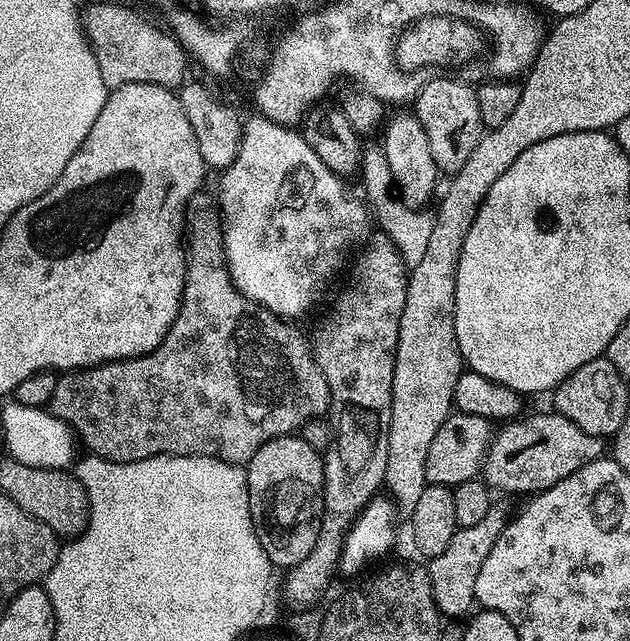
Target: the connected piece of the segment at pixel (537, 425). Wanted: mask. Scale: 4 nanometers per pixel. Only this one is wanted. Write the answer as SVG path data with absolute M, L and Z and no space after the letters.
M549 410L537 416L527 416L505 423L501 427L504 429L501 432L499 429L492 439L482 472L493 489L527 494L544 492L562 482L562 478L570 478L574 470L605 455L606 444L601 437L586 434L582 426L574 426L570 418L561 416L559 412Z

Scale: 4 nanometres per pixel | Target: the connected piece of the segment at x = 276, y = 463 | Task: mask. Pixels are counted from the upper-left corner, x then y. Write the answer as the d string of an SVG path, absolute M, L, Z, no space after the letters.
M303 435L279 436L260 447L254 458L248 460L246 471L250 514L258 542L273 566L281 570L292 568L314 550L324 522L324 456L316 452Z

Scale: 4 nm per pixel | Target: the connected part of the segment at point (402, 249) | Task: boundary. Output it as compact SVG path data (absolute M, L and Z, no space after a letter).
M379 143L363 145L358 176L364 179L365 193L363 192L363 195L374 213L375 221L379 227L380 224L384 227L383 235L391 240L392 245L396 248L396 253L404 259L405 265L417 264L423 258L426 246L430 243L430 234L434 231L435 215L431 211L405 204L400 199L396 184L390 174L390 162L386 162L386 154Z

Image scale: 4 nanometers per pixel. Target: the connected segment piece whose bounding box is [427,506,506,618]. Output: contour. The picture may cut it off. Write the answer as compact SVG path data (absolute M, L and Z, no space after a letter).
M494 506L488 511L486 518L482 518L482 522L478 522L478 526L457 527L454 538L450 538L450 546L446 546L446 550L442 550L440 556L431 557L430 563L427 565L428 577L432 583L436 608L441 617L460 618L456 616L464 615L467 617L473 611L476 604L474 582L478 582L482 562L486 562L486 554L490 554L490 550L494 550L494 542L498 542L505 523L506 516L499 512L499 507Z

